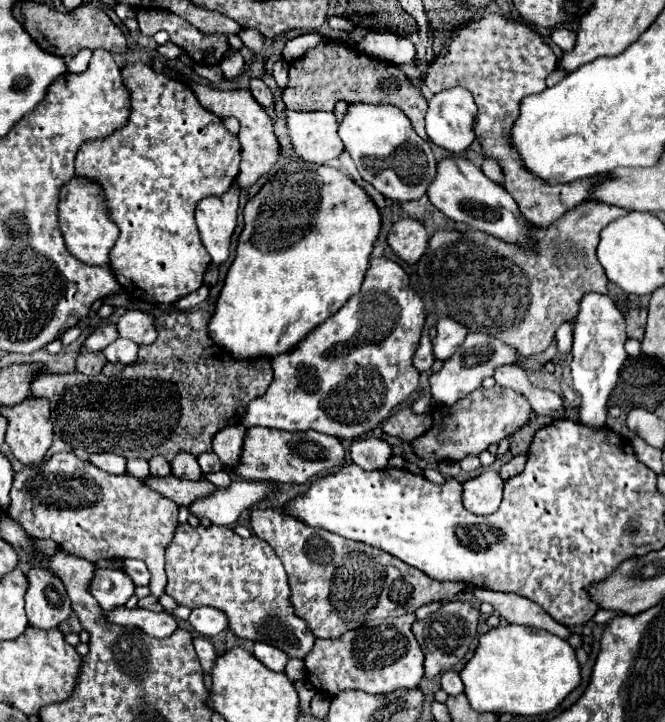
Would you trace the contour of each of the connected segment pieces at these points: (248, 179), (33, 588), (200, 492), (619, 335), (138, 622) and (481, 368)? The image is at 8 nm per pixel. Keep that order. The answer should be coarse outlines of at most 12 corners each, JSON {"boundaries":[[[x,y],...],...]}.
{"boundaries":[[[189,83],[204,108],[240,120],[250,188],[280,156],[272,118],[246,90]],[[30,566],[30,626],[58,628],[72,614],[62,580]],[[176,476],[146,484],[178,506],[204,500],[216,486],[208,480],[188,482]],[[586,292],[574,318],[580,422],[602,428],[628,358],[624,314]],[[126,606],[104,612],[112,624],[136,626],[154,638],[178,628],[170,612]],[[470,332],[430,376],[432,398],[452,406],[518,352]]]}

